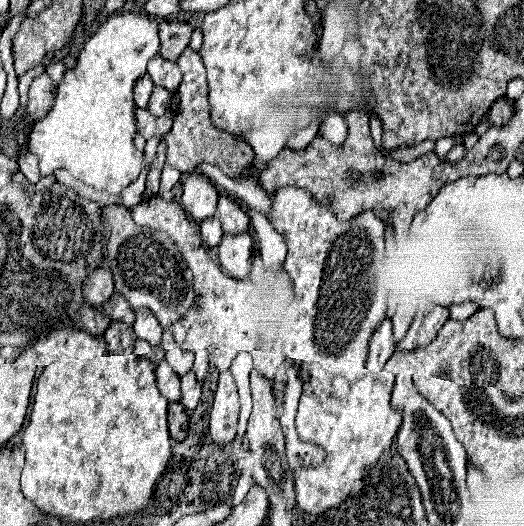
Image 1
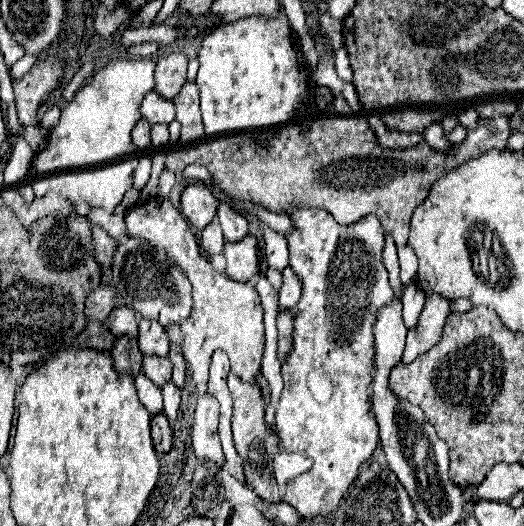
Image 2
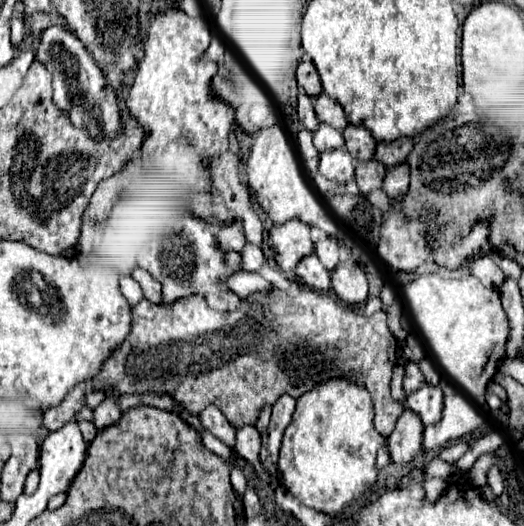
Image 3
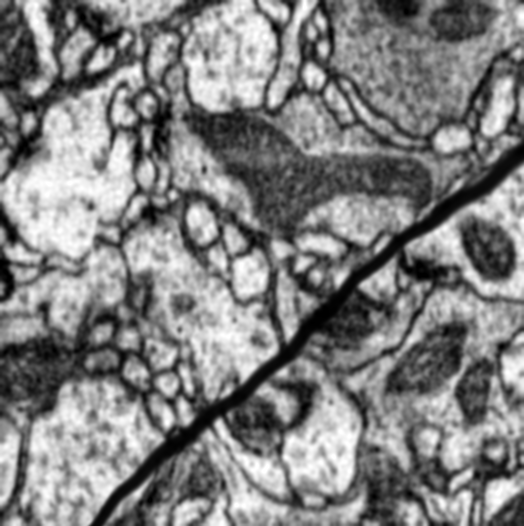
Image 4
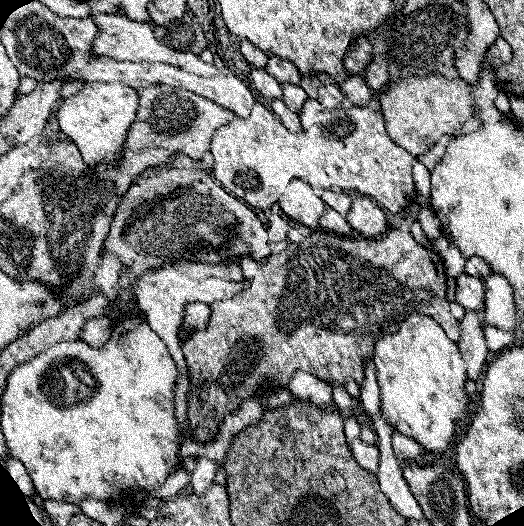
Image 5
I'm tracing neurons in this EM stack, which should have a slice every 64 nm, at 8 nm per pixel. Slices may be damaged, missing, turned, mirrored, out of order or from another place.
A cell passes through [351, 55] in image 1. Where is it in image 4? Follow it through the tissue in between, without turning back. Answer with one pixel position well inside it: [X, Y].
[323, 48]

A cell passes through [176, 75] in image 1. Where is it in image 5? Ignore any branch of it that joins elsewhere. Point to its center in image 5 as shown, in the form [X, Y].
[499, 308]

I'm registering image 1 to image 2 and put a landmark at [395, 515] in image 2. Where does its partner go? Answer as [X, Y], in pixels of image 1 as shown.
[406, 514]

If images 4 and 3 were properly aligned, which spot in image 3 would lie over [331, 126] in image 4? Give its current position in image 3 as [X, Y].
[224, 399]

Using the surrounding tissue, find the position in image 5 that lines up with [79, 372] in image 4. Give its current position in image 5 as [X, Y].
[369, 35]

